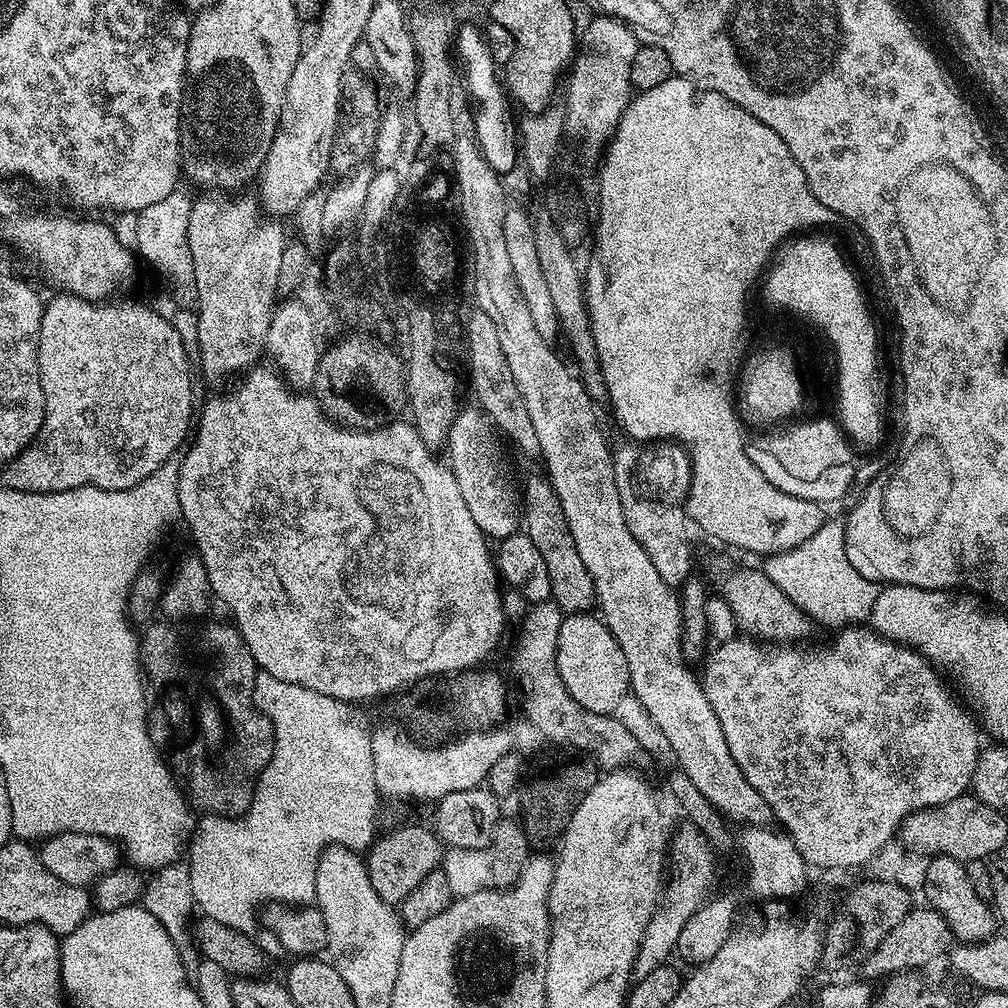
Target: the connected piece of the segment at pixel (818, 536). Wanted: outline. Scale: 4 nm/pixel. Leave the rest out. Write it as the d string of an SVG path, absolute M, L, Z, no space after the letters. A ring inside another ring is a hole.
M825 519L823 526L812 535L806 542L794 546L785 552L776 552L763 561L762 571L794 606L798 606L808 618L819 624L836 624L835 626L856 626L861 622L867 621L872 615L872 607L878 598L881 585L874 580L862 578L854 566L850 566L850 558L846 558L844 549L844 520Z

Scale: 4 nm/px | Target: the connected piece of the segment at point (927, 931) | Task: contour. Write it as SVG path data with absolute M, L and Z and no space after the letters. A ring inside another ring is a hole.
M916 906L907 912L902 922L898 922L898 926L894 926L894 930L890 930L890 934L886 934L880 945L863 960L858 968L861 972L859 975L865 981L873 982L872 980L879 981L898 972L924 970L927 964L934 963L940 955L941 959L953 944L954 937L946 918L942 918L942 914L938 914L932 908Z

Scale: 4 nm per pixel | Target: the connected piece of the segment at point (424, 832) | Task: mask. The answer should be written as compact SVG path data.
M408 824L383 836L384 833L373 840L366 852L370 886L378 890L382 902L399 906L431 871L443 865L446 845L431 827L423 828L420 824Z

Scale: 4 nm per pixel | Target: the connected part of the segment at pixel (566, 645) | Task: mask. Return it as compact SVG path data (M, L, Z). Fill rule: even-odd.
M590 612L569 613L561 619L556 669L570 696L591 713L613 715L631 689L629 663L622 648L603 619Z

